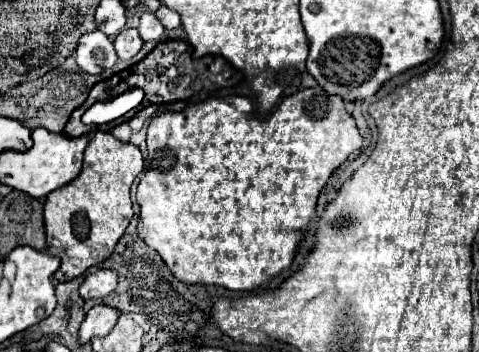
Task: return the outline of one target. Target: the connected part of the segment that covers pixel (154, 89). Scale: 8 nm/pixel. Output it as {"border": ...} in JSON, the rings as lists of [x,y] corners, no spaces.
{"border":[[[168,40],[168,42],[160,42],[144,60],[140,60],[136,66],[114,74],[108,80],[98,82],[88,100],[74,110],[74,114],[70,116],[70,122],[66,124],[64,134],[68,136],[86,136],[90,134],[92,126],[86,126],[80,122],[80,116],[98,100],[106,100],[106,98],[114,98],[116,94],[122,94],[122,90],[126,88],[142,88],[146,92],[144,102],[146,104],[168,104],[168,102],[176,102],[176,100],[188,100],[192,98],[198,90],[212,90],[214,86],[226,86],[226,74],[228,74],[228,62],[224,58],[198,58],[198,64],[194,64],[194,58],[190,58],[190,46],[184,40]]]}

